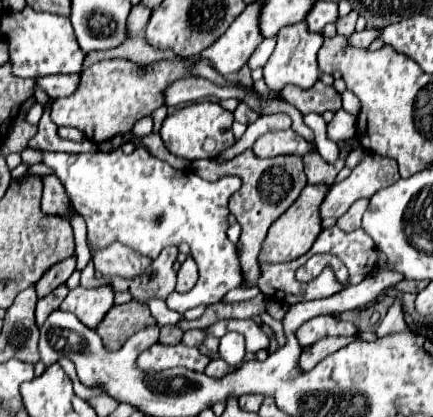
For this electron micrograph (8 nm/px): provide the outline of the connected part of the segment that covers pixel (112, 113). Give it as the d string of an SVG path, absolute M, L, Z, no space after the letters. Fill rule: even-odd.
M110 59L90 65L80 75L80 87L74 95L56 99L52 105L52 121L58 127L76 127L80 129L88 141L104 143L116 135L128 133L134 123L154 109L164 105L164 89L180 77L186 77L188 63L186 61L158 61L148 65L146 71L140 73L140 67L126 59Z

